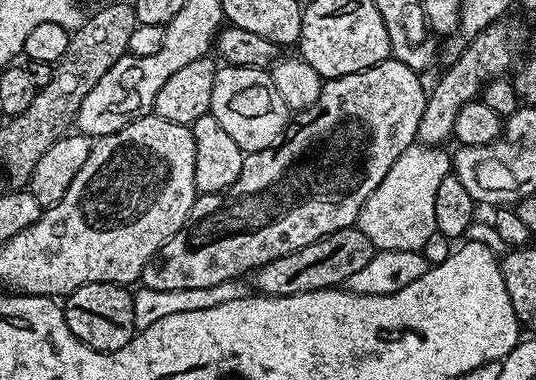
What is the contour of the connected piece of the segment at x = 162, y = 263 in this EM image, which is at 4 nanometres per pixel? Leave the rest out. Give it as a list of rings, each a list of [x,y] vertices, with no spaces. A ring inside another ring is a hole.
[[[386,58],[378,65],[374,65],[365,71],[343,75],[337,79],[326,79],[320,84],[318,101],[310,105],[304,111],[297,111],[294,115],[294,121],[289,122],[282,138],[275,145],[262,149],[261,151],[249,151],[244,156],[242,173],[238,173],[238,181],[230,185],[224,191],[210,191],[197,194],[194,205],[178,233],[170,237],[160,247],[159,253],[144,266],[142,276],[143,286],[150,289],[210,289],[210,285],[222,285],[239,280],[240,275],[255,272],[257,267],[266,265],[278,257],[286,257],[286,253],[294,253],[294,249],[302,249],[338,229],[346,229],[353,226],[359,217],[359,211],[363,203],[378,185],[382,184],[382,179],[386,173],[389,173],[394,161],[398,160],[399,155],[408,146],[416,143],[416,134],[418,133],[418,121],[422,121],[422,109],[426,109],[426,83],[414,69],[410,69],[402,61],[394,58]]]

